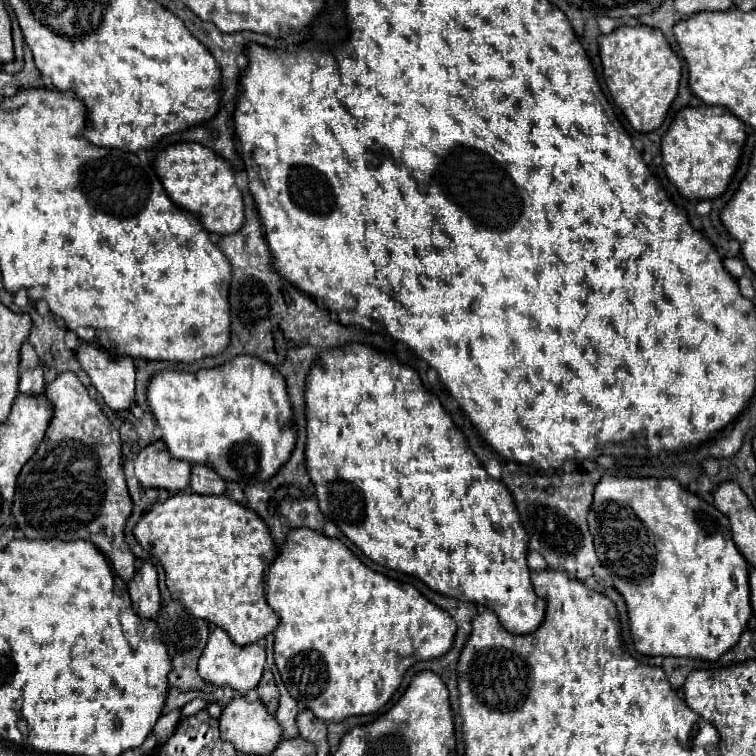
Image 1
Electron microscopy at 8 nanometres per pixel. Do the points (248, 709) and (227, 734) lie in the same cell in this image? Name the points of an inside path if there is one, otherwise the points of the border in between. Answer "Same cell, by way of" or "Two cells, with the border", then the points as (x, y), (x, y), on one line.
Same cell, by way of (237, 723)

